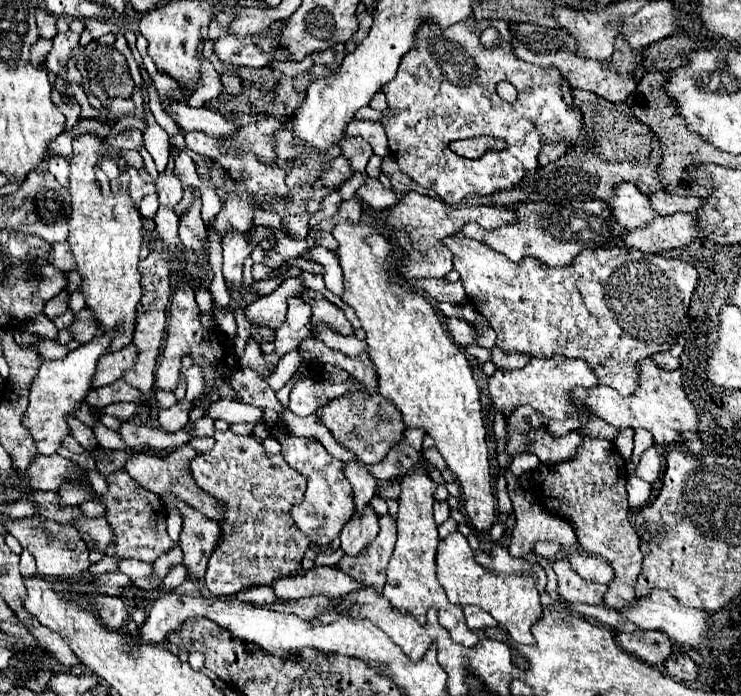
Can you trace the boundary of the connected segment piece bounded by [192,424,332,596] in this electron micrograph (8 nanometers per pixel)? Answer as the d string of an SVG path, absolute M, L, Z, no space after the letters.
M256 424L256 430L248 436L234 434L232 430L214 430L216 444L210 452L200 454L192 460L194 480L196 484L212 498L222 502L222 518L220 518L220 542L216 550L208 558L208 570L206 570L206 586L210 594L214 596L230 596L242 590L248 590L252 586L272 586L274 580L280 580L282 576L288 576L288 572L294 572L304 552L312 545L328 546L332 540L327 536L304 536L290 516L292 506L302 502L304 490L306 490L306 478L300 476L294 468L286 464L282 454L268 456L264 450L264 438L268 438L268 426Z

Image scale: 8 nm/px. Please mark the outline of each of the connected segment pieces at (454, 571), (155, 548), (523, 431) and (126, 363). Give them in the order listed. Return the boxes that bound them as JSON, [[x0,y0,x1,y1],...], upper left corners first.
[[438,530,542,644],[102,470,174,562],[506,404,544,458],[92,342,138,388]]

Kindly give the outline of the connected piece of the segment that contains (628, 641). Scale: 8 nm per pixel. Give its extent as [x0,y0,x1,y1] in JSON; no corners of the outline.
[618,630,672,670]

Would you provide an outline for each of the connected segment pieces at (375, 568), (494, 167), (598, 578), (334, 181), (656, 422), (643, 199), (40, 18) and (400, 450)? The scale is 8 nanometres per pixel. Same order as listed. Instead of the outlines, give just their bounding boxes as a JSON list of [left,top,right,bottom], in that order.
[[336,514,396,592],[380,16,588,206],[568,554,614,584],[322,156,354,186],[574,358,698,444],[608,184,660,228],[36,8,58,38],[370,428,426,480]]

